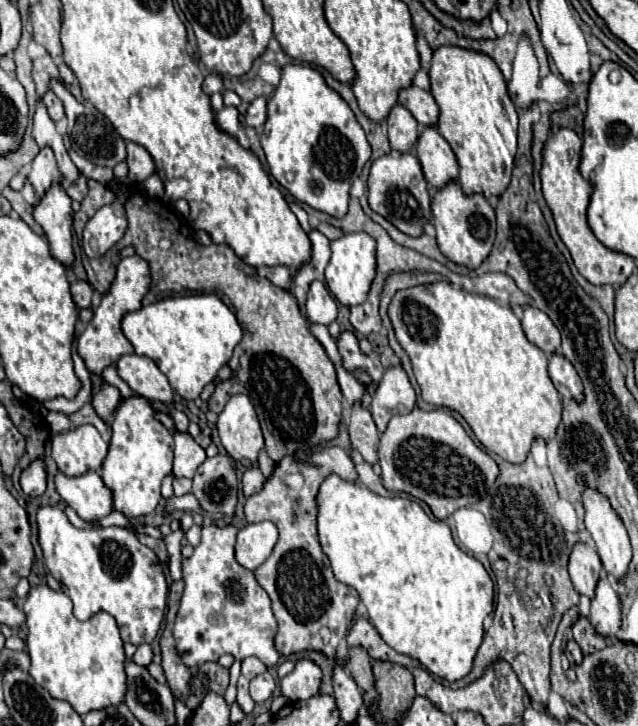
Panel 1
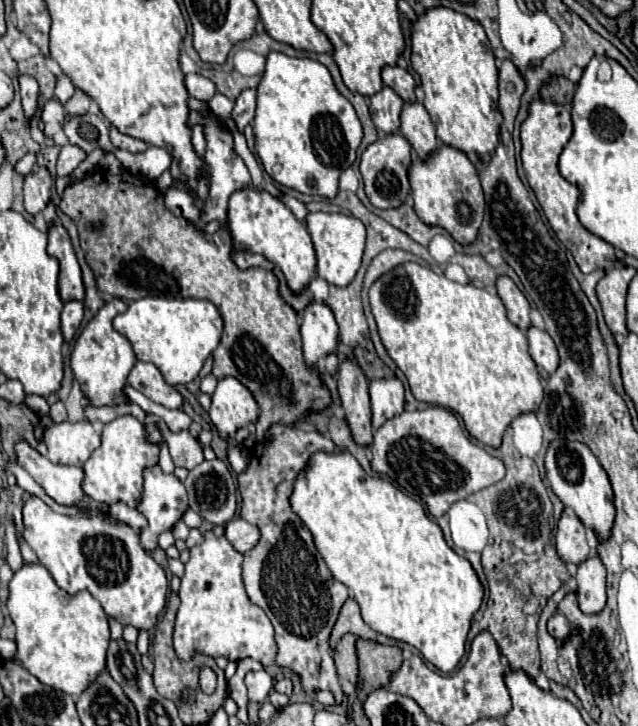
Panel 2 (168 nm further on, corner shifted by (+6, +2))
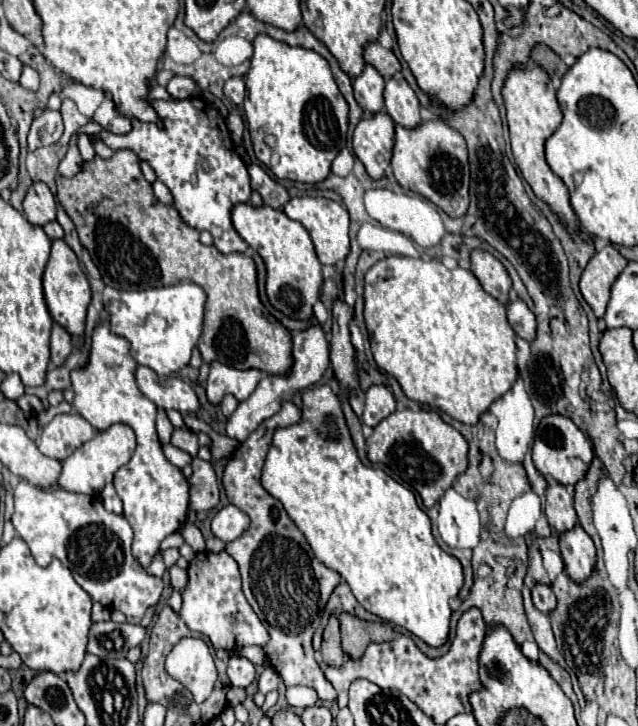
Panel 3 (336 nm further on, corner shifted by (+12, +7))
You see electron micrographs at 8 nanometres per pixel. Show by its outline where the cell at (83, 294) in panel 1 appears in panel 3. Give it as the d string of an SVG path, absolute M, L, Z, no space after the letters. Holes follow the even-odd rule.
M54 325L50 339L50 361L54 365L64 365L70 351L72 351L72 337L60 325Z

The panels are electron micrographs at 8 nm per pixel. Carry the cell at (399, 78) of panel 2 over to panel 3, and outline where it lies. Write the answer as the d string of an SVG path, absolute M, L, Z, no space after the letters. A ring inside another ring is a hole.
M372 41L364 47L364 61L370 63L372 67L378 69L378 73L384 77L384 79L390 79L394 77L402 67L400 67L400 61L396 59L396 55L390 51L390 49L384 49L380 45L380 41Z

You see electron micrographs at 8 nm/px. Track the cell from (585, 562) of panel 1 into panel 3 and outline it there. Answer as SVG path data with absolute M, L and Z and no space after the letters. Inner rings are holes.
M550 483L546 487L546 505L544 513L548 517L548 523L558 531L564 533L576 525L576 511L572 505L570 491L560 483Z

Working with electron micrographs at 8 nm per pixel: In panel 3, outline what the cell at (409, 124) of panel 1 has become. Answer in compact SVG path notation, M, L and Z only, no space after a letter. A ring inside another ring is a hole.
M366 65L364 71L352 79L352 87L356 101L364 111L378 113L384 107L384 77L372 65Z

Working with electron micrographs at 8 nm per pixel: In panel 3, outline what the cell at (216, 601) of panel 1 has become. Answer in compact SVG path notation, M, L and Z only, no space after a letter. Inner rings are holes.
M198 553L188 567L188 587L182 593L182 611L180 619L188 625L190 631L198 631L206 635L214 649L226 651L240 651L246 645L260 645L268 643L268 631L248 605L242 589L240 589L240 573L236 561L226 553Z

